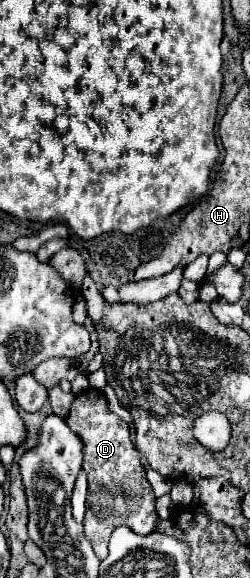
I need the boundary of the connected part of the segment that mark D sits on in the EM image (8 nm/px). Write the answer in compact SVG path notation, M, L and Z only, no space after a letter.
M88 388L78 394L66 424L84 442L84 472L88 476L88 512L84 520L84 534L90 540L96 556L106 558L108 538L118 526L128 526L136 534L150 534L156 526L154 492L146 480L146 470L140 464L138 450L130 440L130 426L110 412L108 400L102 390Z

